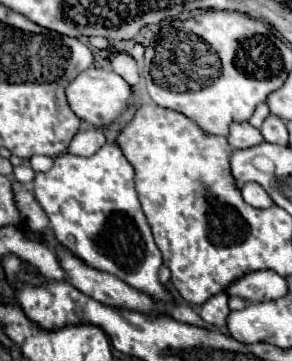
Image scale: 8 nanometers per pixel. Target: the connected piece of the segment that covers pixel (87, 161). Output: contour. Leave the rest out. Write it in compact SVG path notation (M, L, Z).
M105 144L89 158L59 154L49 172L39 172L33 182L35 198L49 216L57 244L67 248L85 266L113 274L125 284L153 296L171 300L157 278L161 250L157 248L135 190L135 168L117 144Z

